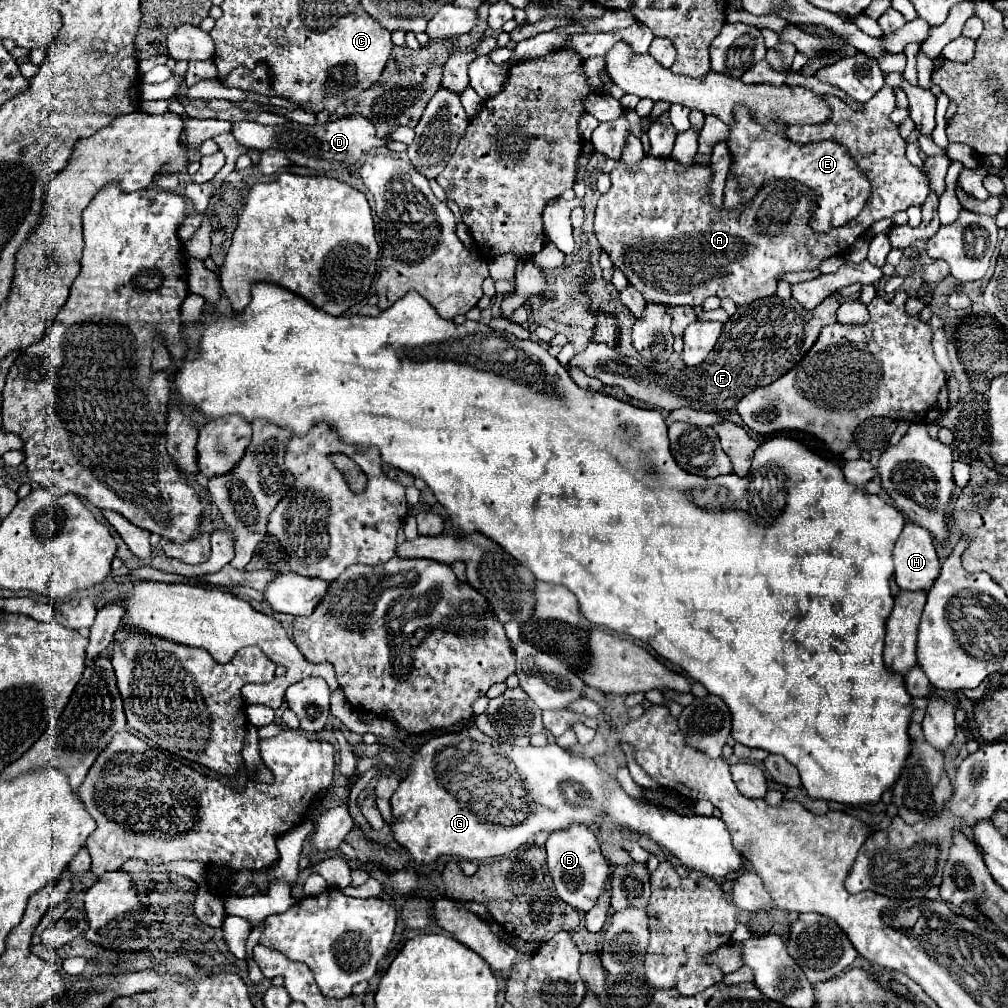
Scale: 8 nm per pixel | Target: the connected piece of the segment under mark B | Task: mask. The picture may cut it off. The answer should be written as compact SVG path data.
M573 824L565 832L551 834L545 842L545 852L547 852L547 868L553 878L557 896L567 904L571 904L573 908L589 912L595 906L597 896L605 888L605 882L611 874L611 866L603 858L595 834L587 826Z

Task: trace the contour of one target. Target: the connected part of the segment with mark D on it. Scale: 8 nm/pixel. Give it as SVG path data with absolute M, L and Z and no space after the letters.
M351 114L347 118L333 120L323 126L305 126L305 124L297 124L297 122L265 126L265 124L241 120L241 122L231 122L231 134L245 148L283 150L287 154L287 158L291 158L293 164L315 168L315 170L333 170L333 168L343 168L343 166L355 164L365 152L369 152L377 146L383 146L383 142L375 136L373 124L359 114Z

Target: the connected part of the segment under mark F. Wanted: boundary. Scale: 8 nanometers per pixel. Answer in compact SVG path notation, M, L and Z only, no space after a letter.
M771 296L771 298L761 298L755 300L751 304L739 306L737 312L723 324L723 332L719 342L715 344L715 348L711 350L711 354L699 364L699 366L685 366L685 368L665 368L665 370L651 370L649 366L641 364L635 358L627 358L621 356L619 352L615 352L613 348L607 348L605 344L589 344L585 352L573 356L573 360L569 362L569 366L579 366L585 370L585 374L599 378L603 384L609 386L619 386L625 394L629 394L631 398L651 404L655 408L663 408L663 410L677 410L677 408L693 408L693 410L703 410L703 412L729 412L737 406L737 402L749 394L751 390L759 388L759 386L769 386L771 382L775 382L777 378L781 378L783 374L787 374L801 358L803 354L817 342L819 332L823 326L827 324L835 324L837 322L837 308L839 308L839 300L835 296L827 296L817 308L813 310L803 310L799 306L799 302L791 300L781 300L779 296Z

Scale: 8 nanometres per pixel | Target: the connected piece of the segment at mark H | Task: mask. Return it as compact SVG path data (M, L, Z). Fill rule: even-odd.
M905 522L893 548L895 582L903 590L929 590L939 576L939 556L931 534L915 524Z

